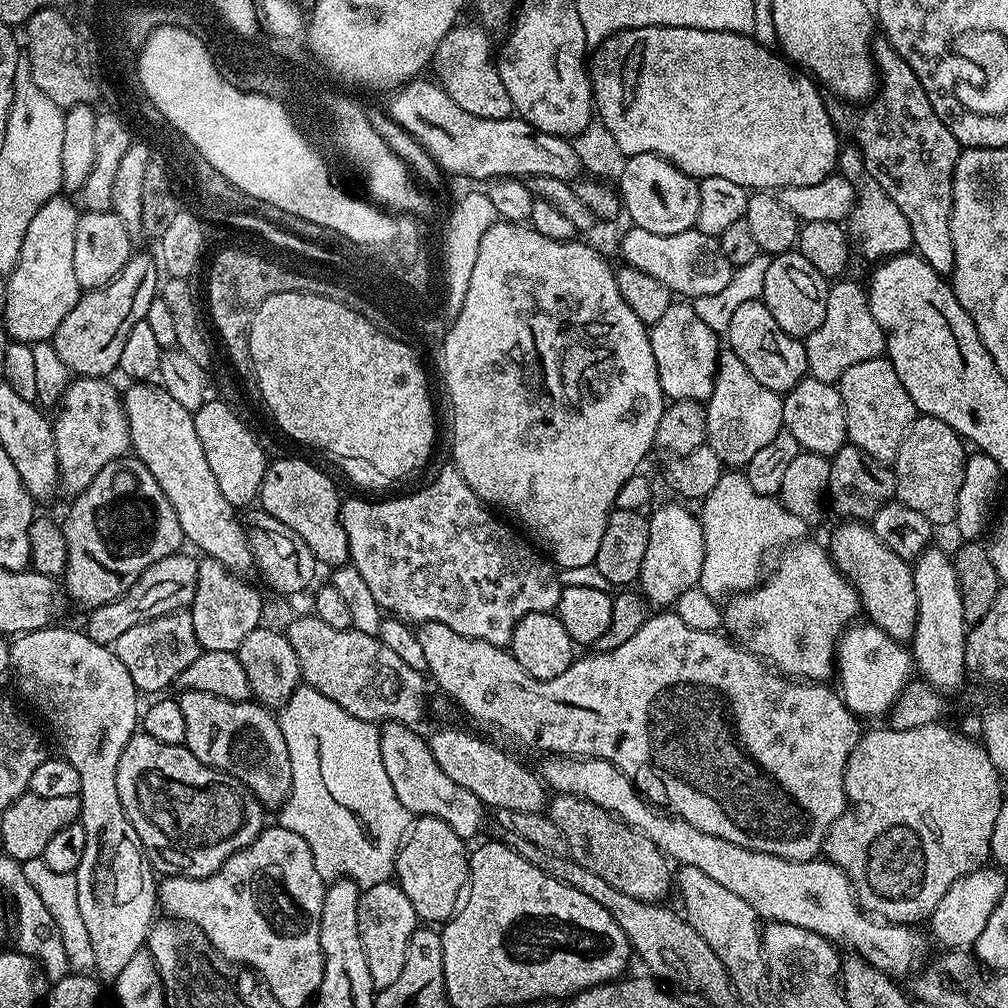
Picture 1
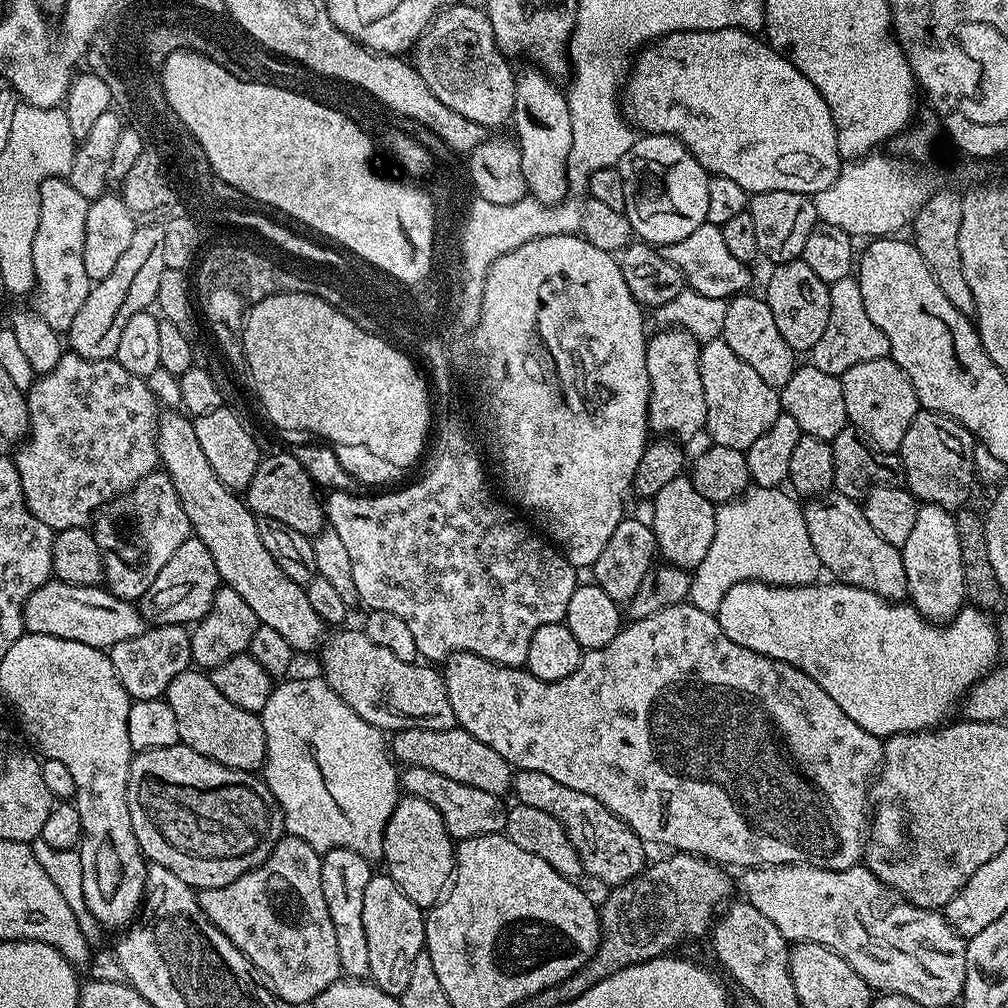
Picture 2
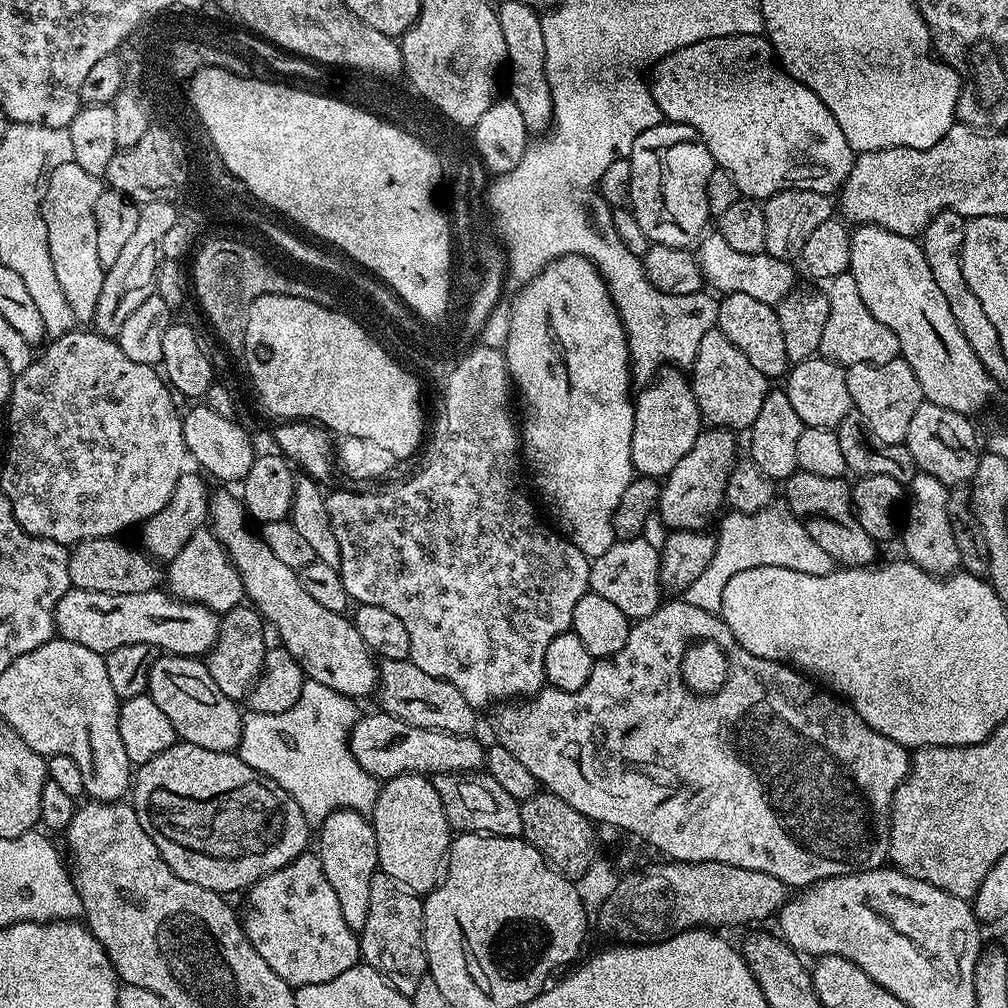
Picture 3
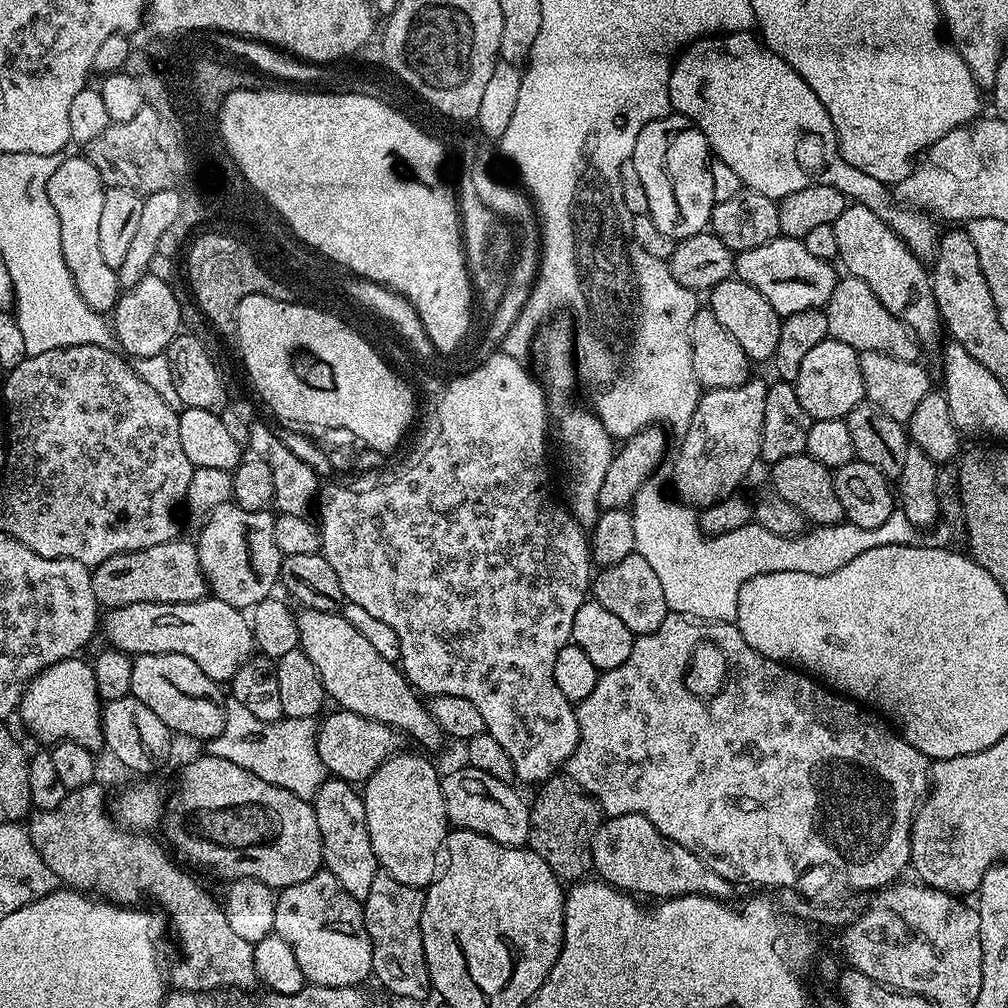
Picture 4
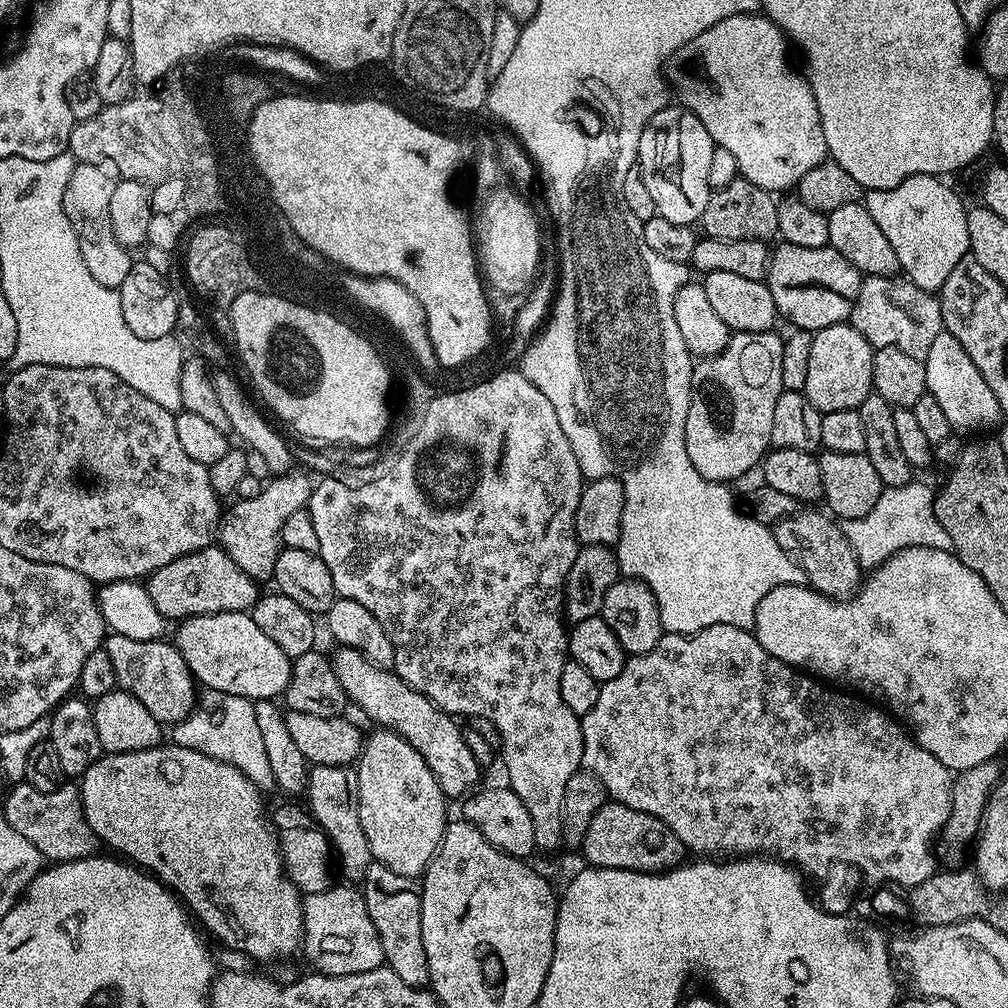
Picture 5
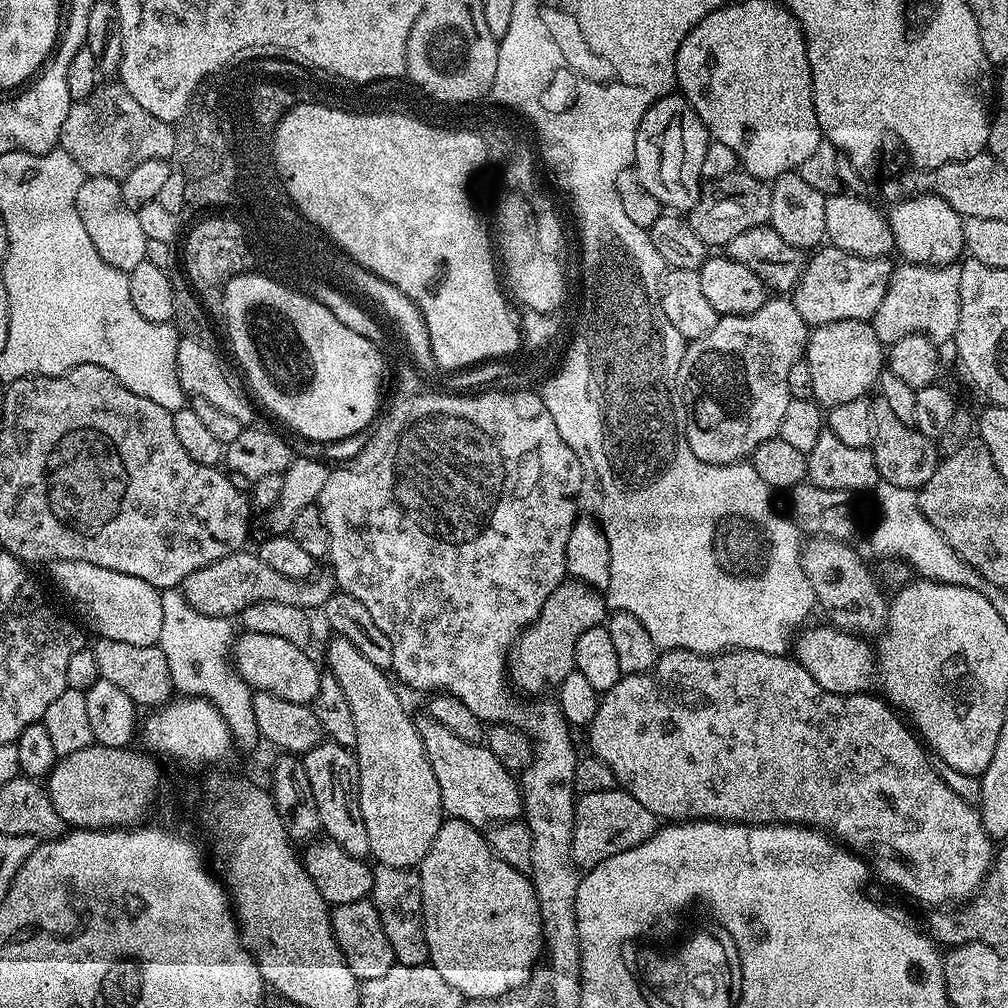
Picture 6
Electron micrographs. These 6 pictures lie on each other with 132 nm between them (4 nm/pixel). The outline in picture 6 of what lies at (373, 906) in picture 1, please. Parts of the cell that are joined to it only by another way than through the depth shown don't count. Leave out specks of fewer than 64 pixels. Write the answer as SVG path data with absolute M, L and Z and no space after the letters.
M385 864L379 865L372 874L370 899L378 910L382 930L386 930L386 938L390 941L390 950L394 950L396 963L402 966L429 963L419 871L411 868L395 868Z

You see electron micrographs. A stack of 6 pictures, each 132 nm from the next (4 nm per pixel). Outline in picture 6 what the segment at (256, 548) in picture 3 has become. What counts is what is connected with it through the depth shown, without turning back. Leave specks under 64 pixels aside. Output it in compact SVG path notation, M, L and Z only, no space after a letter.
M431 718L417 719L416 728L438 778L445 813L451 819L477 826L495 826L515 821L521 815L522 793L517 777L490 754L488 747L483 743L471 744L458 738L458 734L450 734L446 726Z

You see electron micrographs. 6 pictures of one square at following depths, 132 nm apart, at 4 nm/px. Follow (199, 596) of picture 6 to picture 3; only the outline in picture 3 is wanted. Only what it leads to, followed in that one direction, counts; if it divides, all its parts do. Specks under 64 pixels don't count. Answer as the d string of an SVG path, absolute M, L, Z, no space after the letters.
M103 536L93 540L84 540L81 544L71 545L68 553L68 565L70 566L70 582L73 588L82 590L94 590L95 592L117 592L118 594L142 594L143 592L155 592L162 584L162 568L155 559L139 547L127 548L119 544L119 539Z

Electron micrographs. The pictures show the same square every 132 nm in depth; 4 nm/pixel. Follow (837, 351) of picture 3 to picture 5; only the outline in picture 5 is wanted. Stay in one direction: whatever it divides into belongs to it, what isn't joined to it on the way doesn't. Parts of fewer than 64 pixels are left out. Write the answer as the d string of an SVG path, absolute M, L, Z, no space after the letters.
M864 276L860 281L858 290L858 302L854 302L854 310L850 317L850 323L866 342L870 342L873 349L894 346L898 350L910 354L910 358L925 360L933 345L934 338L944 328L944 319L940 309L940 301L935 295L918 286L914 286L906 278L893 278L891 276Z

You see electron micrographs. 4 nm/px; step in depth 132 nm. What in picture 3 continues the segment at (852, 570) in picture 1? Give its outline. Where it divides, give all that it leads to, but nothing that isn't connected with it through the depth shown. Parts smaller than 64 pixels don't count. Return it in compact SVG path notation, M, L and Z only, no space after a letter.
M797 470L790 479L783 481L783 503L788 511L804 521L810 538L830 554L833 562L845 568L866 568L877 563L878 544L857 522L852 509L850 484L846 481L844 478L821 478L819 474Z

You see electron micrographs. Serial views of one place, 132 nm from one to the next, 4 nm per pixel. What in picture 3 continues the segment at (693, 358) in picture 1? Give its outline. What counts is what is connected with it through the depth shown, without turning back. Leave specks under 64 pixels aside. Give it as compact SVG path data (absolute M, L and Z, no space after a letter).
M668 366L639 389L634 403L632 466L639 475L663 478L686 458L702 431L702 417L692 393L689 377L679 367Z

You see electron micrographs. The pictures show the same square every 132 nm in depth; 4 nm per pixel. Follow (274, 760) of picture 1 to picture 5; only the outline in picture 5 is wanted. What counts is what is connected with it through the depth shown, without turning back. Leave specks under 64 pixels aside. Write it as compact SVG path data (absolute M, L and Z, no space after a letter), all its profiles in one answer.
M112 632L105 635L103 648L110 654L119 691L134 694L150 714L164 726L175 726L192 713L198 703L198 684L186 666L184 655L167 639L139 640Z

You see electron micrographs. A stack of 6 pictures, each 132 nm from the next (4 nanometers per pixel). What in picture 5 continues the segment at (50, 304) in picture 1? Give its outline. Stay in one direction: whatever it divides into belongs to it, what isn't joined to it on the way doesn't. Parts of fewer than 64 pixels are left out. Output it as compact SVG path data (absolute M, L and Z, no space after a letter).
M77 163L76 169L70 174L70 180L66 182L62 206L77 231L82 257L93 278L102 286L118 290L122 282L126 282L126 274L130 274L134 257L129 249L120 245L118 238L114 238L114 230L110 226L110 194L114 194L112 172L98 166Z

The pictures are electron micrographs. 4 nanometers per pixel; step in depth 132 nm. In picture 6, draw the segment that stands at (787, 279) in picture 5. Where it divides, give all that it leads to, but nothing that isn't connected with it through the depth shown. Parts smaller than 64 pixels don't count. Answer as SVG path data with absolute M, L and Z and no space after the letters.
M821 247L807 257L802 278L790 293L798 314L809 326L843 320L868 320L882 306L894 271L888 258L858 258L846 250Z

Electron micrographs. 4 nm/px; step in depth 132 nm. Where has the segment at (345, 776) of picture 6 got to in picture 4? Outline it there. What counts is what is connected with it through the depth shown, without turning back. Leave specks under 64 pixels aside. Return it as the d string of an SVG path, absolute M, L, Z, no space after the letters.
M325 779L311 801L314 814L318 818L318 830L322 834L323 867L334 878L338 878L342 890L361 902L370 894L370 886L377 872L381 871L376 861L374 846L370 846L370 830L366 830L366 806L357 785L346 780Z

